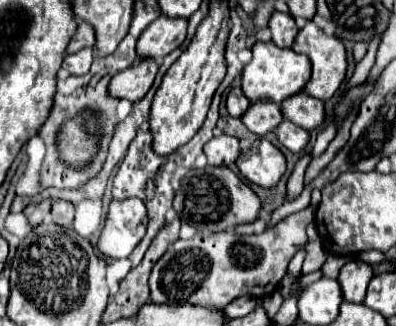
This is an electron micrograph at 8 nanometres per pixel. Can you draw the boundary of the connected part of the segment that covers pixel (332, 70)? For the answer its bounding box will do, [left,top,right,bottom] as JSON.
[293,20,347,100]

